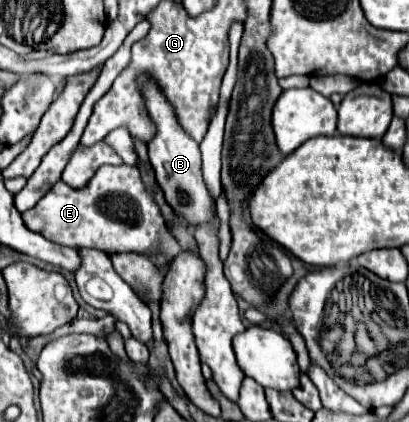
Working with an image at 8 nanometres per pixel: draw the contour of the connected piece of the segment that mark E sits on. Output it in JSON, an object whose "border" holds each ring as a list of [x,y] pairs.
{"border":[[[101,165],[85,187],[73,189],[67,183],[55,183],[35,207],[21,213],[25,227],[43,235],[57,245],[75,249],[99,249],[107,255],[139,253],[151,257],[155,251],[171,263],[181,253],[179,243],[171,237],[157,203],[141,183],[139,169],[131,165]]]}

